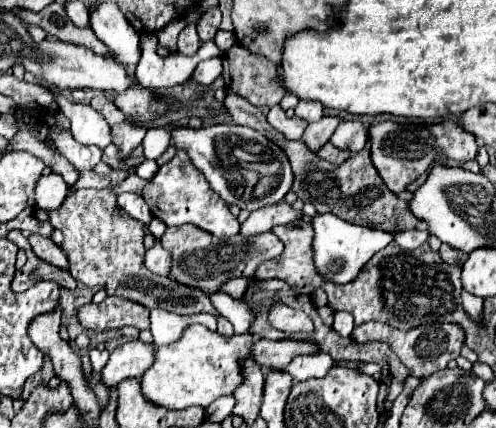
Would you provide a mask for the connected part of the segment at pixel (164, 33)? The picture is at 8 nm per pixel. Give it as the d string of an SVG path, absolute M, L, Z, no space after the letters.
M176 18L176 20L172 20L168 26L160 28L158 32L154 32L154 36L158 38L158 44L170 48L172 54L174 54L174 52L176 52L176 38L178 38L178 34L182 32L184 26L186 26L186 20L184 20L184 18Z

